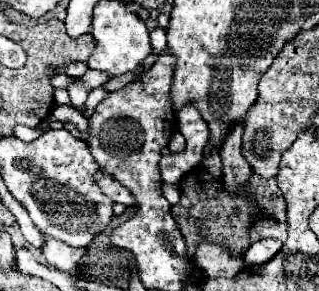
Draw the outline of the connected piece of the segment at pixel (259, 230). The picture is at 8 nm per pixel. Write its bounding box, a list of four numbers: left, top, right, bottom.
[250,220,286,242]

